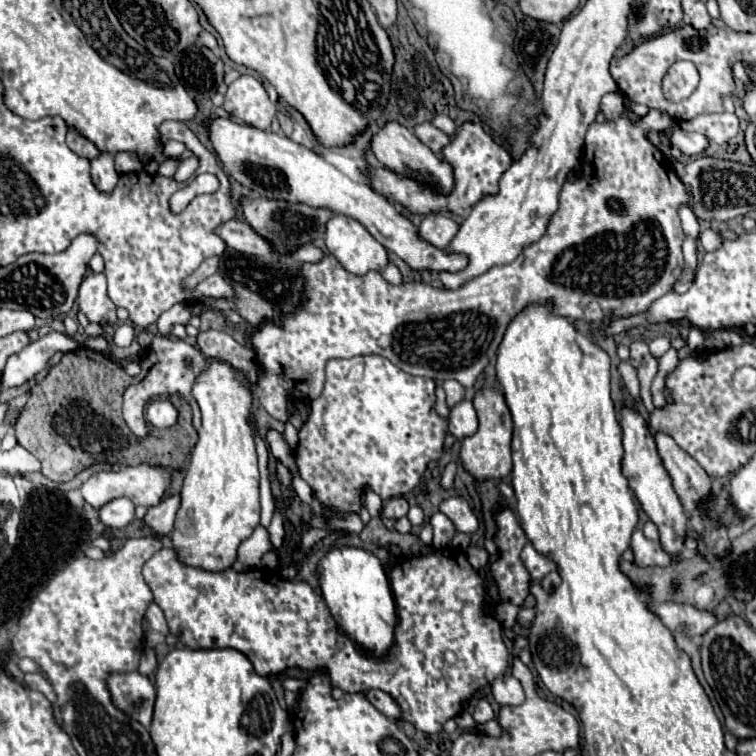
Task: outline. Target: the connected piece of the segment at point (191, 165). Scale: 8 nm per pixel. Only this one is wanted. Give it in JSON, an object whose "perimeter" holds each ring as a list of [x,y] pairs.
{"perimeter":[[[175,144],[175,146],[179,146],[179,152],[185,154],[183,162],[179,164],[179,168],[177,168],[177,172],[175,172],[175,180],[187,180],[187,178],[191,178],[191,174],[197,170],[197,160],[187,160],[187,150],[181,148],[181,144]]]}

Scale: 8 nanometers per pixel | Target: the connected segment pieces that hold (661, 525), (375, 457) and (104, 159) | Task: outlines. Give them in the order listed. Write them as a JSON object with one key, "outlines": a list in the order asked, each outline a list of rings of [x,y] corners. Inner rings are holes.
{"outlines":[[[[623,406],[619,414],[621,414],[621,430],[623,430],[623,460],[621,460],[623,476],[627,478],[629,488],[635,492],[637,500],[641,502],[645,514],[657,524],[663,550],[677,556],[683,550],[683,538],[685,538],[685,512],[679,502],[679,496],[675,494],[671,478],[657,454],[655,440],[649,434],[645,418],[641,418],[641,414],[633,406]]],[[[355,356],[349,360],[329,360],[327,378],[319,398],[311,400],[311,414],[299,432],[295,464],[299,476],[311,486],[325,514],[359,514],[365,506],[365,492],[371,490],[385,500],[411,494],[431,460],[441,458],[447,420],[435,412],[435,382],[411,376],[381,356]]],[[[99,152],[99,156],[91,160],[91,178],[93,178],[95,186],[103,192],[111,192],[115,188],[119,174],[115,172],[113,154]]]]}

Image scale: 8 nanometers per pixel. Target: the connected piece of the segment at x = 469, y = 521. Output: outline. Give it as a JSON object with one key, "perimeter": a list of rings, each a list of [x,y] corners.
{"perimeter":[[[451,496],[451,498],[445,498],[439,506],[439,510],[451,518],[451,522],[455,524],[455,528],[459,532],[467,532],[467,534],[473,534],[477,530],[477,518],[473,514],[473,510],[469,508],[467,500],[461,498],[461,496]]]}

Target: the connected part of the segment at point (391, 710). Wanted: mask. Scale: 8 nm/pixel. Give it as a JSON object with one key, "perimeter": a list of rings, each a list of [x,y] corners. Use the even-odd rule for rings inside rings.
{"perimeter":[[[371,690],[371,692],[367,692],[367,700],[379,710],[379,712],[383,712],[385,716],[389,716],[389,718],[399,718],[399,714],[401,714],[401,710],[399,710],[399,706],[393,702],[393,698],[389,696],[389,694],[385,694],[383,690]]]}

